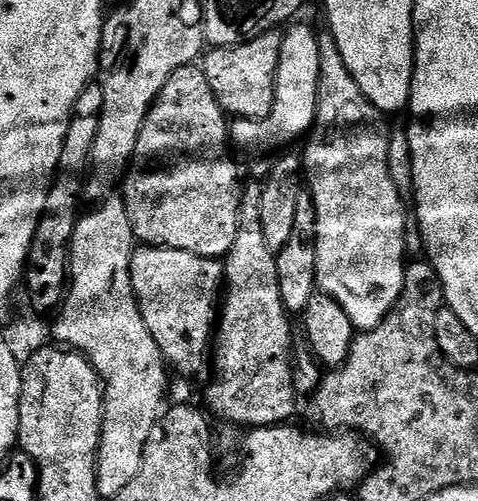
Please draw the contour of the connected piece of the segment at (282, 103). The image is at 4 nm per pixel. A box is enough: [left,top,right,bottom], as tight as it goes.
[230,23,319,155]

